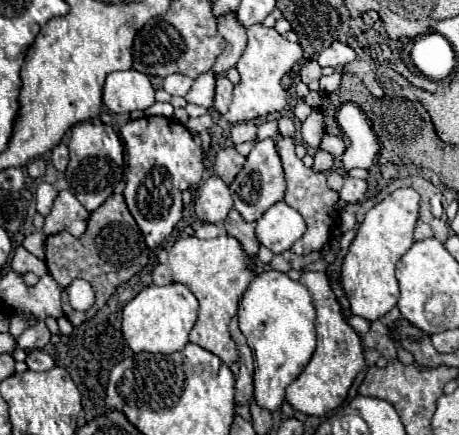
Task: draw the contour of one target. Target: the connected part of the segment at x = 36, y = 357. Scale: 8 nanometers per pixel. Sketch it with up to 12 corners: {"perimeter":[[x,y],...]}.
{"perimeter":[[40,349],[28,351],[26,365],[30,371],[48,371],[54,361]]}

